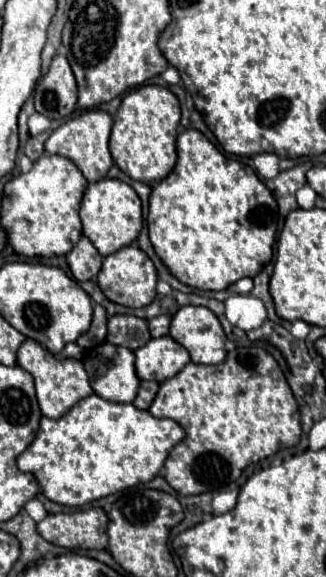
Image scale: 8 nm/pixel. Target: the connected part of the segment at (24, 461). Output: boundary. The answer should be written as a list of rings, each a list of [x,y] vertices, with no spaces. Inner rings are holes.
[[[89,395],[79,401],[67,415],[61,419],[43,417],[35,441],[23,451],[17,459],[21,471],[29,471],[35,475],[47,499],[67,505],[67,507],[81,507],[111,493],[123,491],[137,483],[151,481],[159,469],[163,467],[171,449],[185,437],[181,425],[173,419],[157,419],[149,411],[137,409],[131,403],[113,403],[105,401],[99,395]]]

